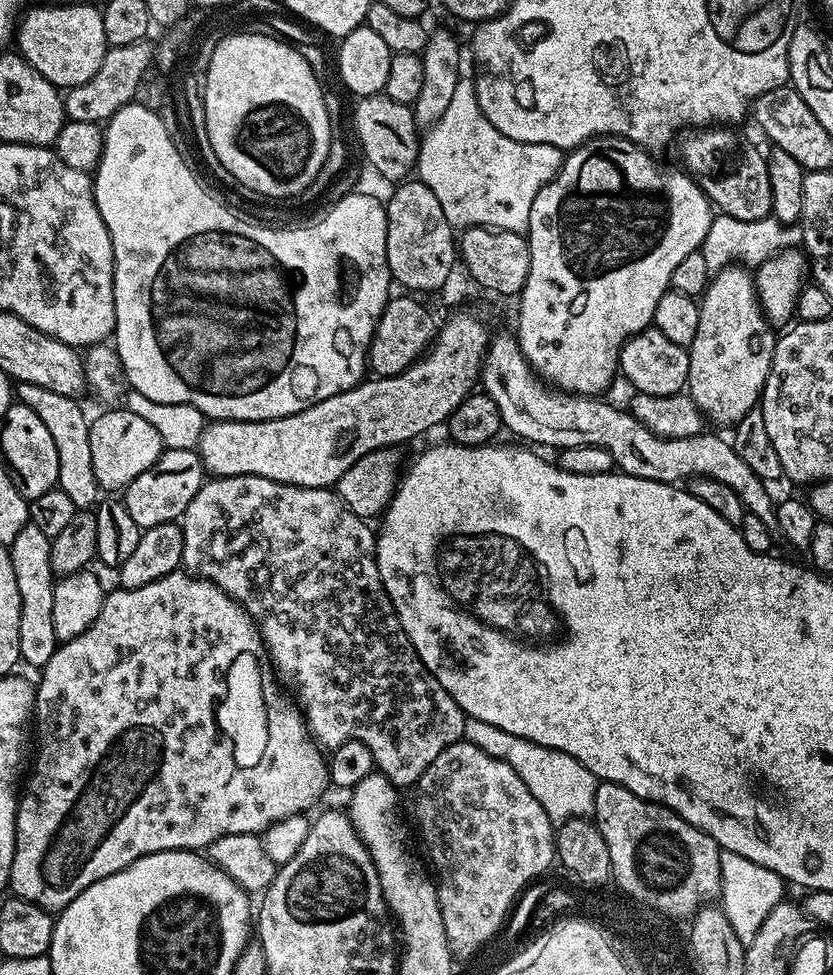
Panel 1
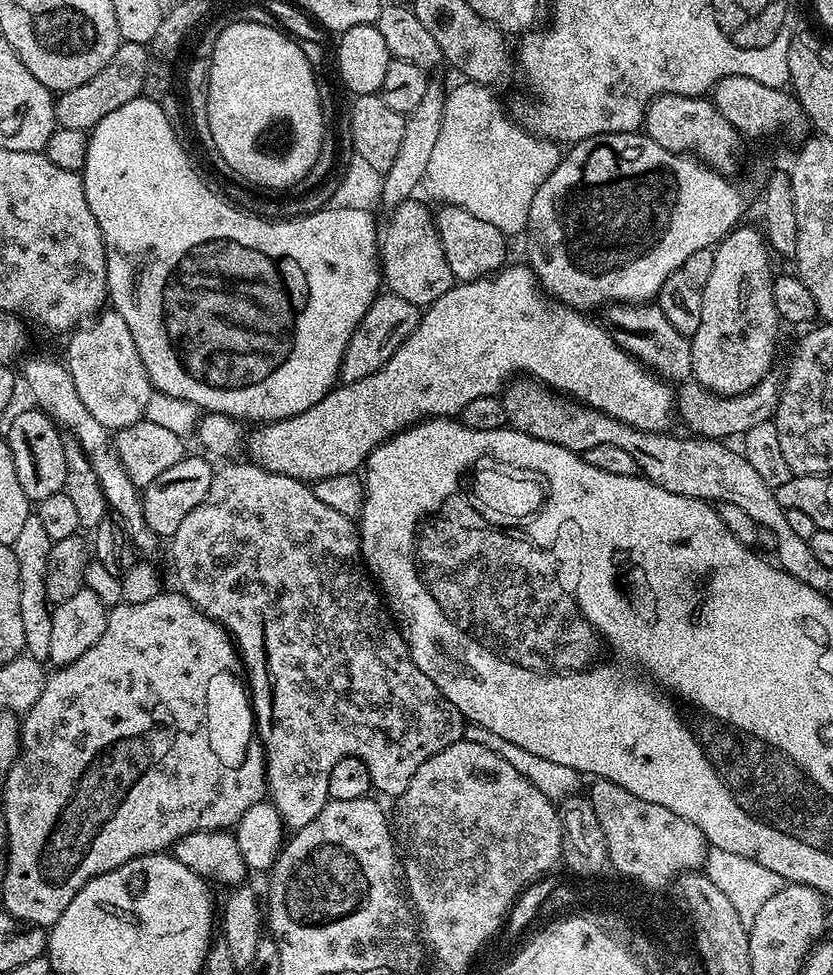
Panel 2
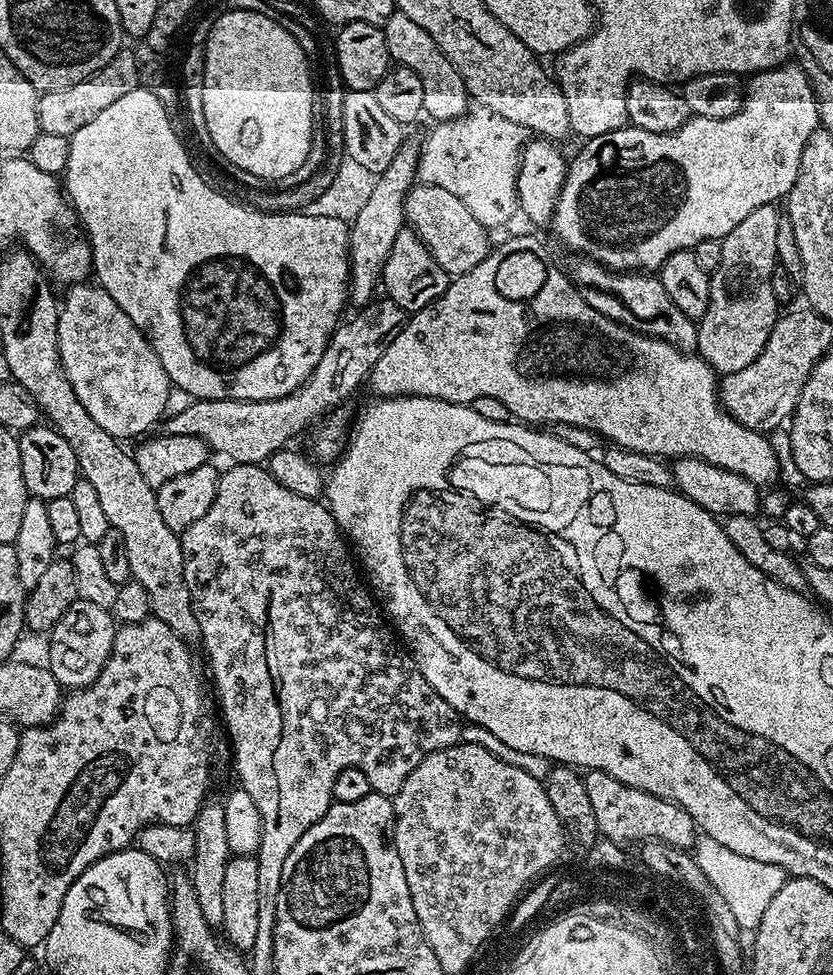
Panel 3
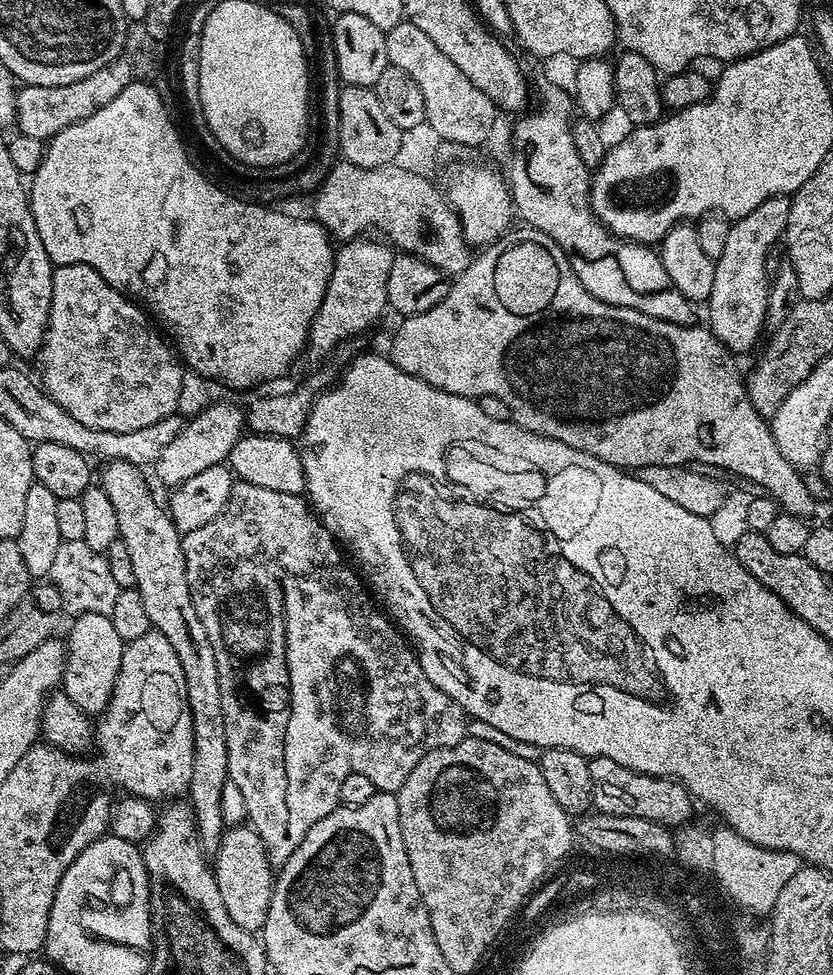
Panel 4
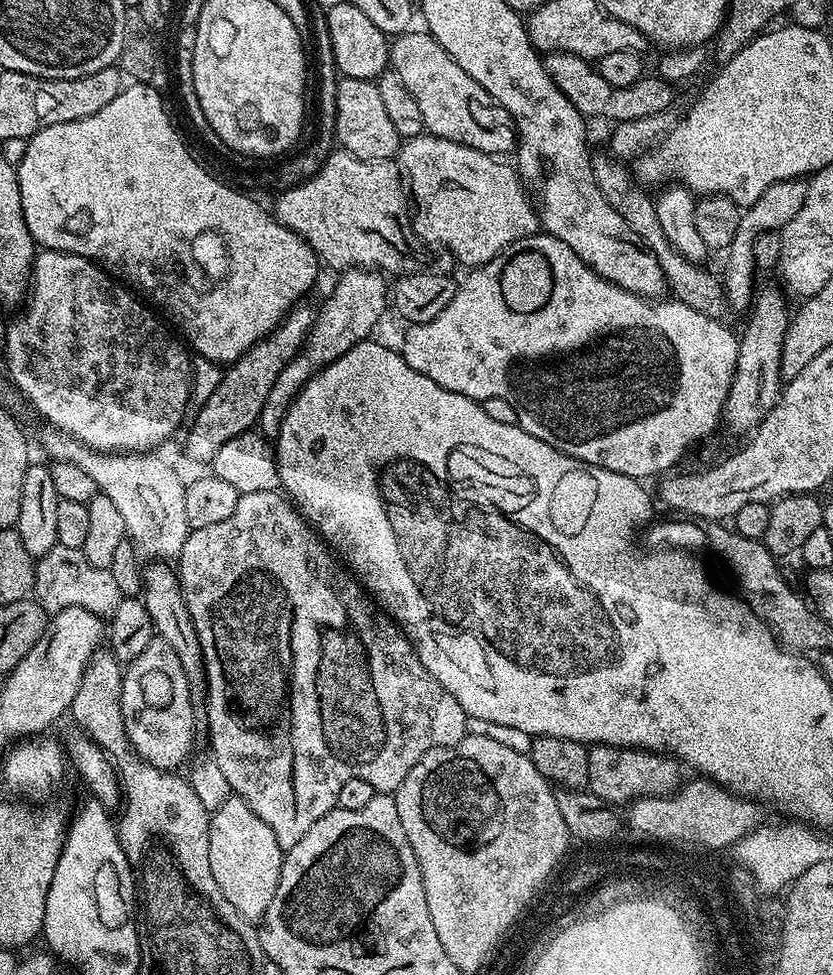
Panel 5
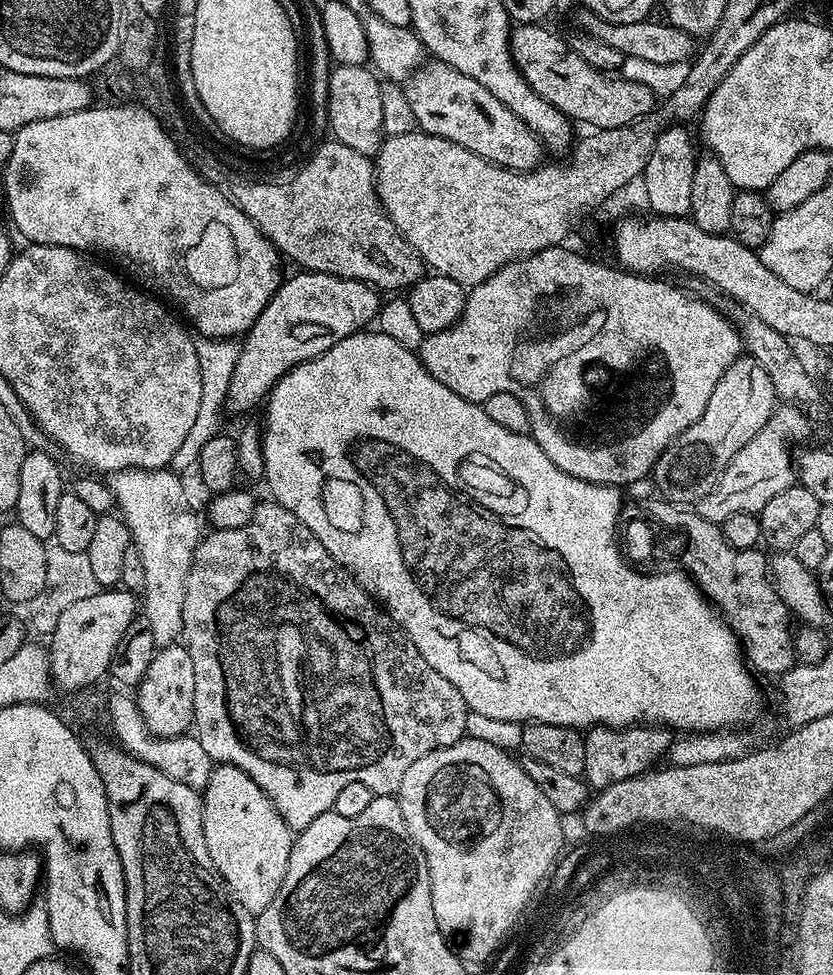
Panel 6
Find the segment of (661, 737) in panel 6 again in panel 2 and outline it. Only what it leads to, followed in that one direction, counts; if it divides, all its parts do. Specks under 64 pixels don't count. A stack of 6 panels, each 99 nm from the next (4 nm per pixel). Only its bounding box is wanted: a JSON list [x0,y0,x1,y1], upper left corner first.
[587,779,710,886]

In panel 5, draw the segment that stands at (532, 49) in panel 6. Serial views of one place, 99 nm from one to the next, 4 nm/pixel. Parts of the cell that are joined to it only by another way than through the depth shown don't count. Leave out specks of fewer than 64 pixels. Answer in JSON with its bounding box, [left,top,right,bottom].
[543,52,672,122]

